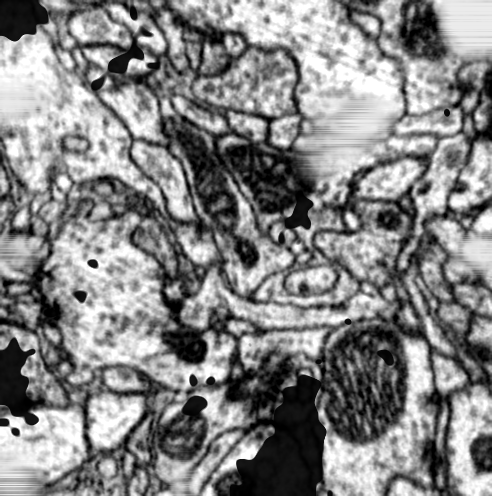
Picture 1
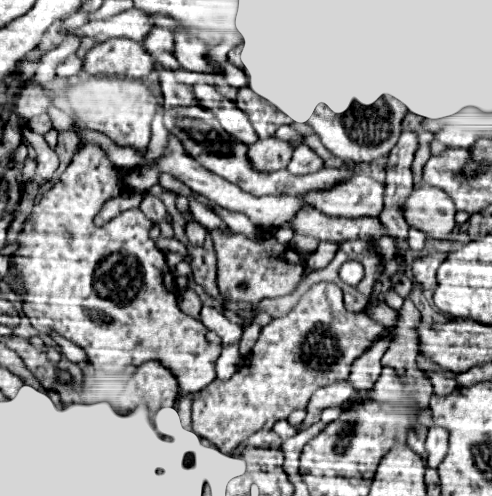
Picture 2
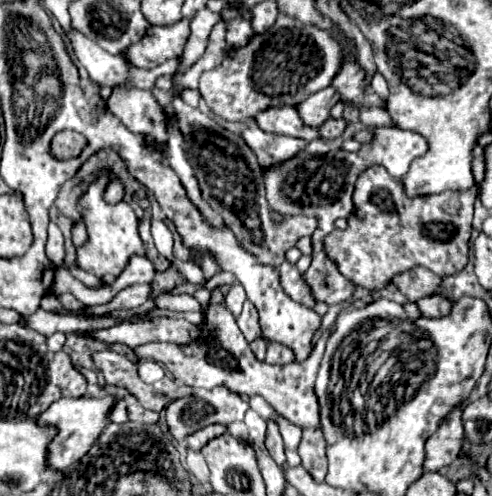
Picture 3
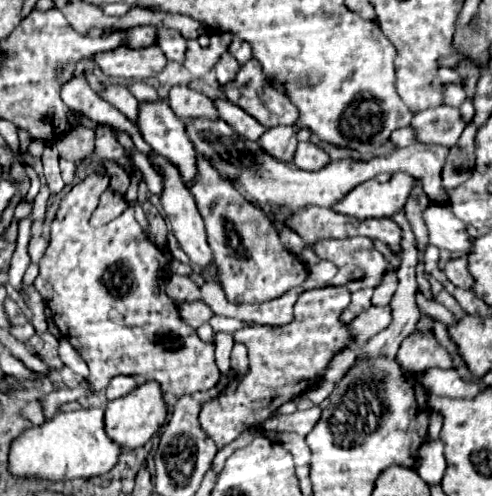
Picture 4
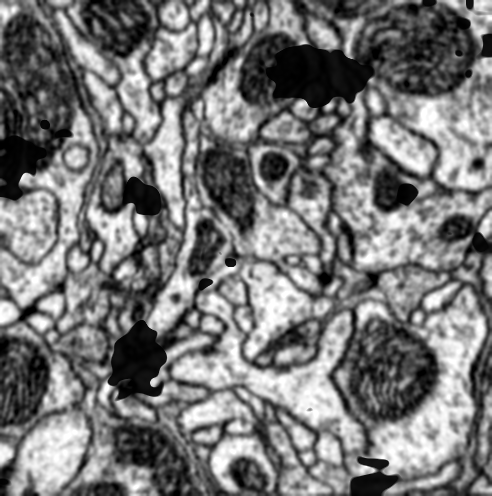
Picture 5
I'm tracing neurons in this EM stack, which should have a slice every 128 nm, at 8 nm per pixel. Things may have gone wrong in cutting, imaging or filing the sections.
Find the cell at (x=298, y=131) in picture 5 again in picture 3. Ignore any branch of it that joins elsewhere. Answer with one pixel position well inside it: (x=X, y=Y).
(x=285, y=121)

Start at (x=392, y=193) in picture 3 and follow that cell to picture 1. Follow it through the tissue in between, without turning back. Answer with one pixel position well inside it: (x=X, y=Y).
(x=369, y=255)

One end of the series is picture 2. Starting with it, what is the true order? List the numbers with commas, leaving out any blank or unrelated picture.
2, 4, 1, 3, 5

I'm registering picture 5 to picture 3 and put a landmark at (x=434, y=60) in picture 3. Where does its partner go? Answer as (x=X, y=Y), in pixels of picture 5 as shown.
(x=425, y=49)

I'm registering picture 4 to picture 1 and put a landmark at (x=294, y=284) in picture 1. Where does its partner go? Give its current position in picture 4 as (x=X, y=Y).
(x=302, y=301)

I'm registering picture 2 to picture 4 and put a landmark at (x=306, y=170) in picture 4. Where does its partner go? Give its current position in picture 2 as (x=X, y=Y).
(x=309, y=168)

